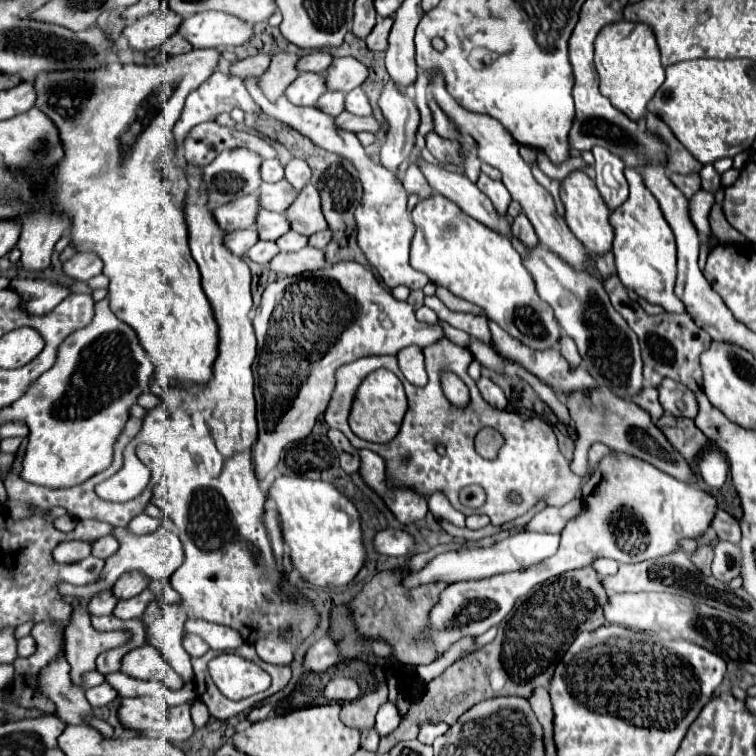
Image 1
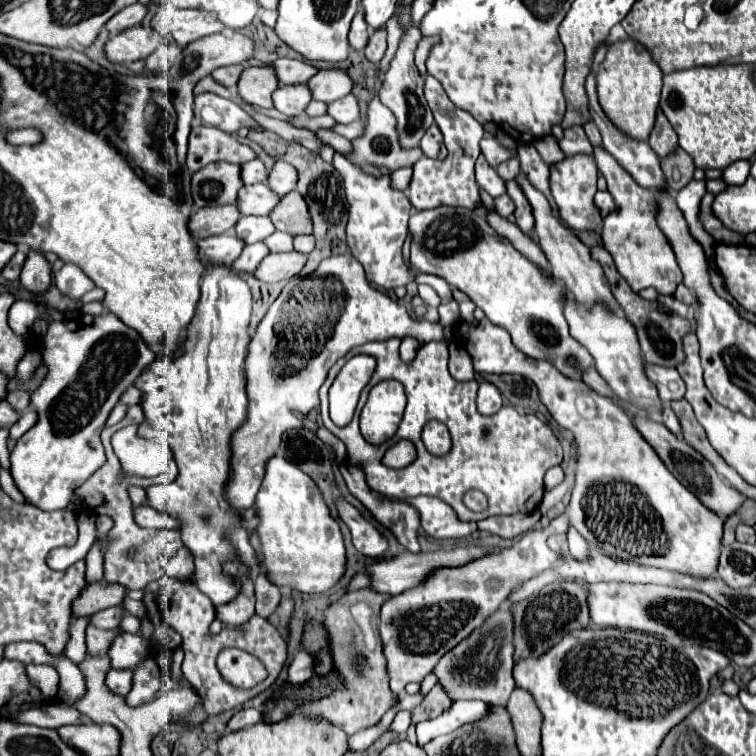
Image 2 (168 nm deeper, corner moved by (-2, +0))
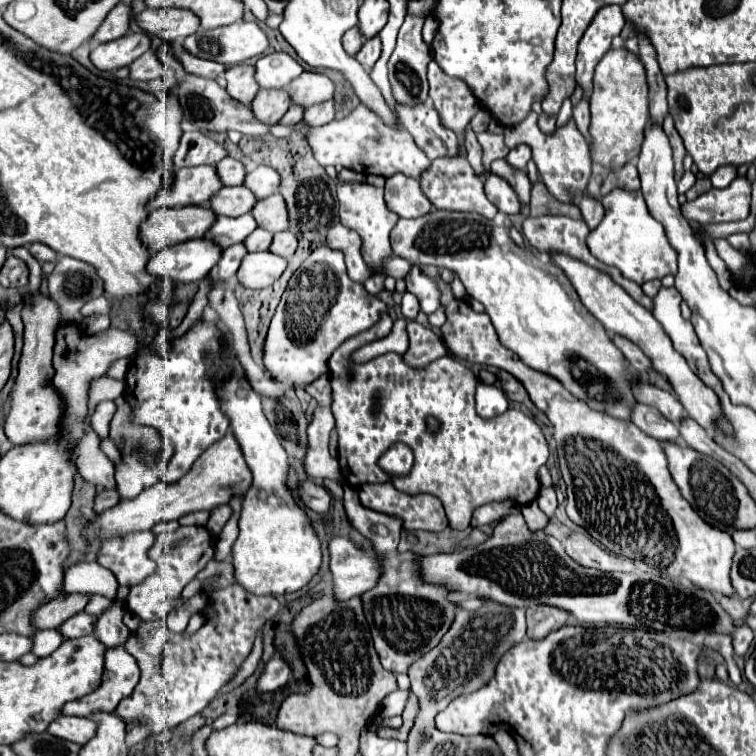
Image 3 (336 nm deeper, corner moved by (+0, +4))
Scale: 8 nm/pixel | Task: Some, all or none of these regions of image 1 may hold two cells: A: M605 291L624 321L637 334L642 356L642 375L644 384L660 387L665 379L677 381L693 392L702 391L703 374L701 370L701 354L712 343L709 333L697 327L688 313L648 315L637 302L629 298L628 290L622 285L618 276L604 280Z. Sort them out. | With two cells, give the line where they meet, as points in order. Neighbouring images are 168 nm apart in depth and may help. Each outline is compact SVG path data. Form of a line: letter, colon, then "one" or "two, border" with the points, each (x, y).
A: one

